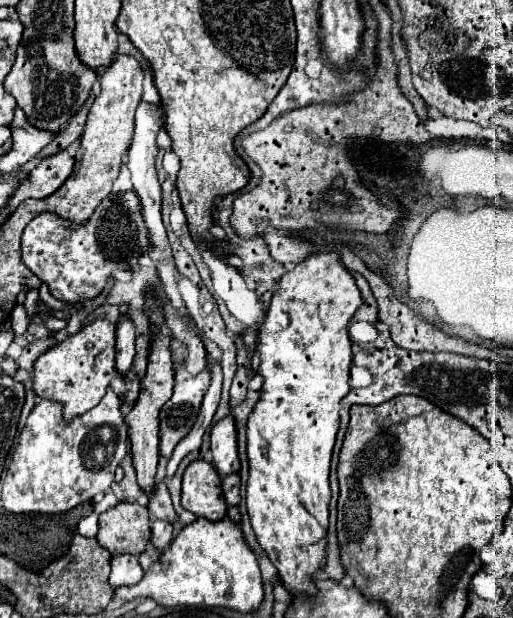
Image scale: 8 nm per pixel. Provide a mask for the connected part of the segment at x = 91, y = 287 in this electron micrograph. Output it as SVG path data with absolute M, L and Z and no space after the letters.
M126 190L106 196L84 224L64 220L52 212L38 214L24 228L22 260L50 286L50 294L54 298L86 302L104 290L106 282L112 278L112 270L134 268L138 258L150 246L150 234L142 218L138 194L134 190Z

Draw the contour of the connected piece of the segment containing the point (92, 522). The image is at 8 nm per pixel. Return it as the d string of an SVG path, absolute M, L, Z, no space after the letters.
M90 514L90 516L82 518L80 524L78 524L78 534L86 536L86 538L96 538L96 534L98 534L98 516Z

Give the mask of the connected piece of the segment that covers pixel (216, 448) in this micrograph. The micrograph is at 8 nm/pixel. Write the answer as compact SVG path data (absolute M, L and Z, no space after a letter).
M224 416L220 422L212 428L212 464L216 466L220 476L226 476L230 472L240 470L240 458L238 458L238 434L236 434L236 422L234 416Z

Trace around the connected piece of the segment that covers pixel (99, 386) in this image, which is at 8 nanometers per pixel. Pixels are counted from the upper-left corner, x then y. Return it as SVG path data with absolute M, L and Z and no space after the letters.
M94 320L68 340L56 344L42 354L34 364L34 392L40 398L52 398L64 404L64 420L80 416L94 408L106 388L118 374L114 372L114 346L116 346L116 324L108 320Z

